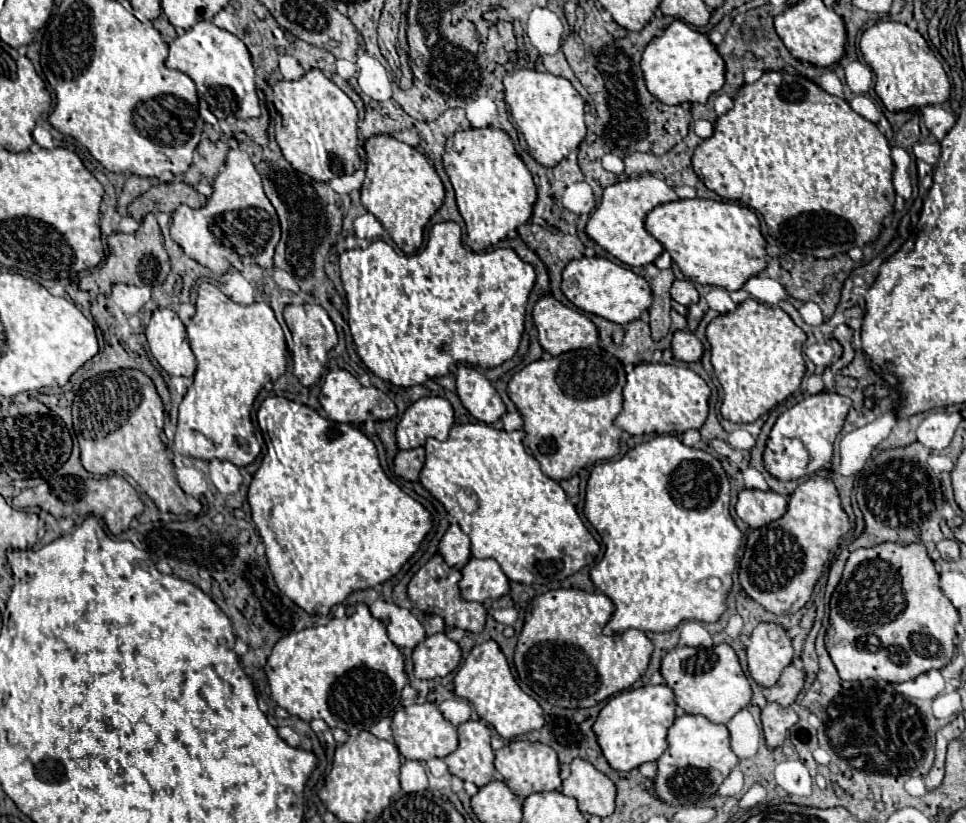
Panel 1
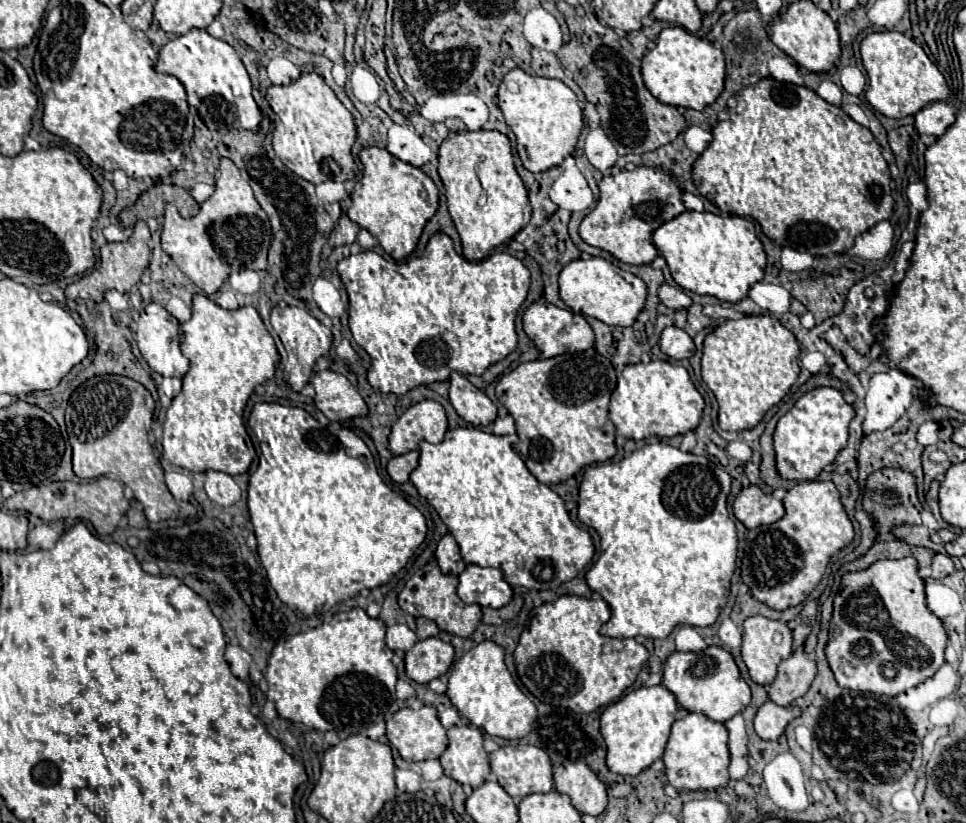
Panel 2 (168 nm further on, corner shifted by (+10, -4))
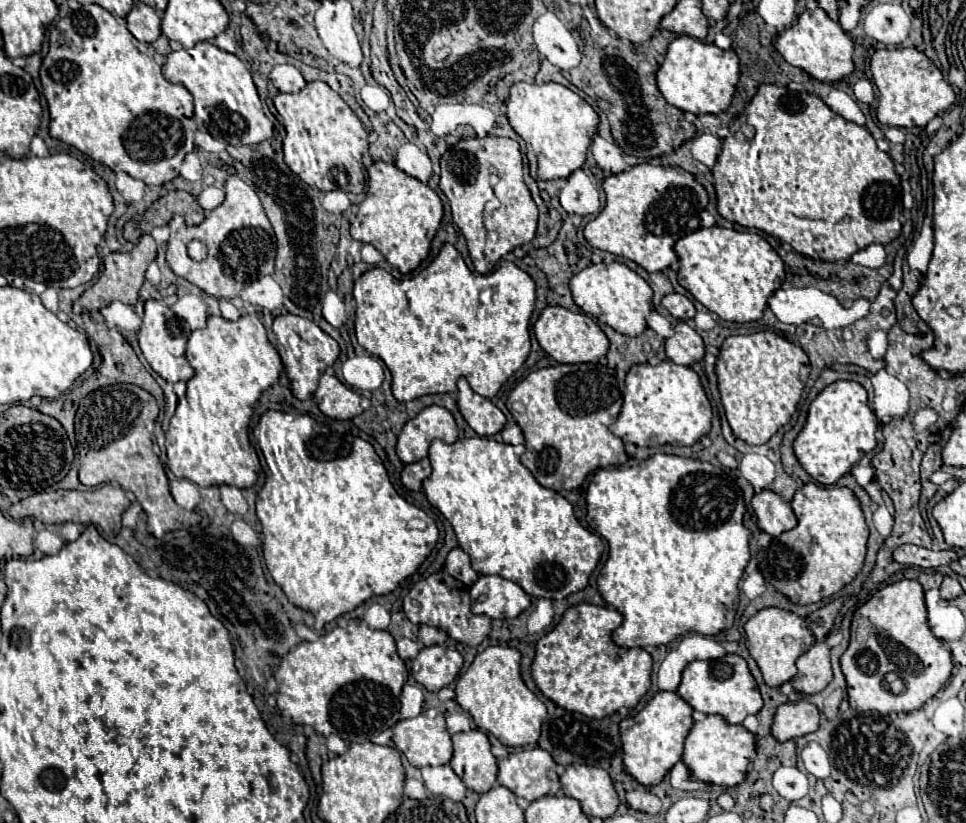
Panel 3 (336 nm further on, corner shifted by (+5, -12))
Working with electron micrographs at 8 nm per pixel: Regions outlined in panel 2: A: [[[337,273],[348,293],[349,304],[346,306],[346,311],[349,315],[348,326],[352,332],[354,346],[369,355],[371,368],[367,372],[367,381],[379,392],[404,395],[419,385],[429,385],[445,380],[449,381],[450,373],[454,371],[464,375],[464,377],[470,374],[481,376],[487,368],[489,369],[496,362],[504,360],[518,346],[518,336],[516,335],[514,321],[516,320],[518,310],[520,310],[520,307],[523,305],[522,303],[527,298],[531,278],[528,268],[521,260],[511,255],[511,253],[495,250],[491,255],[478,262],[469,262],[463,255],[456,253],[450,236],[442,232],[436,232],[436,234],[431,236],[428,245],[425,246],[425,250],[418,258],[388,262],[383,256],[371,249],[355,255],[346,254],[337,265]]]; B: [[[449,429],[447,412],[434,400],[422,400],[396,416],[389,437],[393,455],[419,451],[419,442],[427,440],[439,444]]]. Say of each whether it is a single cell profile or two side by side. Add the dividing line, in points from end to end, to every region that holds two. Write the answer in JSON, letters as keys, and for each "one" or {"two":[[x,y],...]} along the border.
{"A":"one","B":"one"}

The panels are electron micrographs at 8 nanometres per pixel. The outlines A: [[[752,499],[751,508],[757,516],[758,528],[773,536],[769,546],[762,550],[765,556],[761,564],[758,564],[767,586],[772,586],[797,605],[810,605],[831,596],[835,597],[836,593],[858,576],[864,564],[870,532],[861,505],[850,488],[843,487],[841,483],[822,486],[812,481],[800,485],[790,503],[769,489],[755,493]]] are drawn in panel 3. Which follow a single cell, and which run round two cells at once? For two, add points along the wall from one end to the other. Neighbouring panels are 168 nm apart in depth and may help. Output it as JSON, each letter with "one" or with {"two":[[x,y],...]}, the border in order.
{"A":{"two":[[790,503],[790,508],[796,518],[796,524],[773,537]]}}

